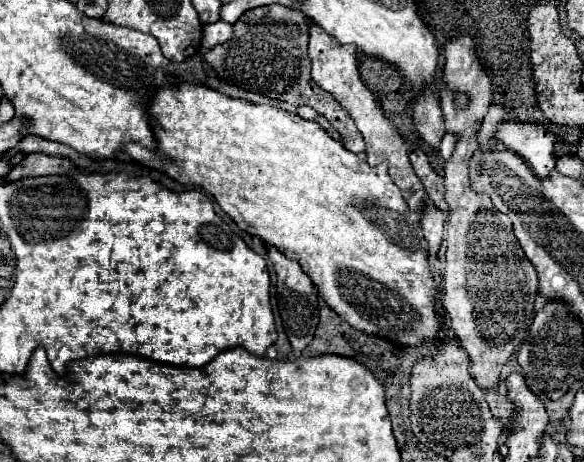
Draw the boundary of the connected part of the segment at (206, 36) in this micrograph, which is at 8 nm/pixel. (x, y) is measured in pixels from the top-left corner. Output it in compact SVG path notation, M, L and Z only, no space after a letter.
M217 21L217 23L205 25L203 27L203 43L201 43L201 49L209 49L213 45L225 43L227 39L231 39L231 35L233 35L233 25L229 25L229 23Z

